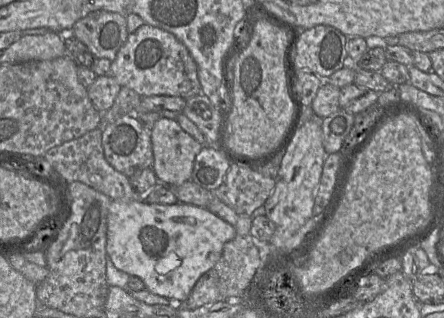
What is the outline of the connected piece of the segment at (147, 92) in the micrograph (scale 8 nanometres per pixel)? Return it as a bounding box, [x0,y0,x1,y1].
[111,24,202,99]

